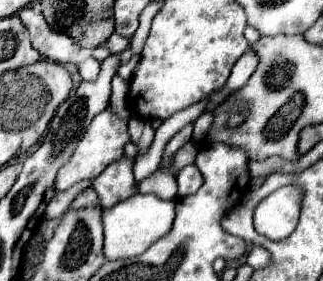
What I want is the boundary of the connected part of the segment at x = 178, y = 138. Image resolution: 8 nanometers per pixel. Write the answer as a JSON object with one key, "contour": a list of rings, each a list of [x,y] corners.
{"contour":[[[187,125],[187,127],[183,127],[169,143],[167,143],[167,147],[165,147],[165,155],[163,155],[163,159],[169,155],[169,153],[175,153],[175,151],[179,151],[187,141],[191,141],[191,133],[193,133],[193,125]]]}

